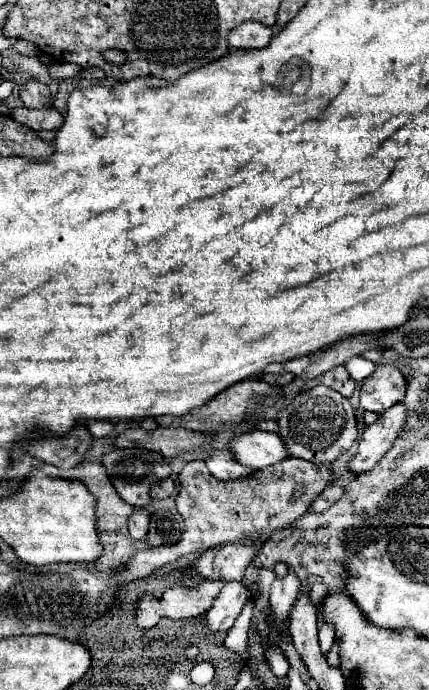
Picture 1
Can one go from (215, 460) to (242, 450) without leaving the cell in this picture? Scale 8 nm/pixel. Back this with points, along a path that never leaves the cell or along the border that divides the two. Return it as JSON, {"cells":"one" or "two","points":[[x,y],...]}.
{"cells":"two","points":[[229,450],[229,452],[232,453],[233,458],[241,466],[247,467],[249,470],[252,470],[253,472]]}

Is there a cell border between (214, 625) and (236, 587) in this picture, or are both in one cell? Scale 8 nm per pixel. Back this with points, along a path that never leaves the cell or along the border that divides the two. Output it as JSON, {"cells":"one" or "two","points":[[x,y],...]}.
{"cells":"one","points":[[219,609]]}

